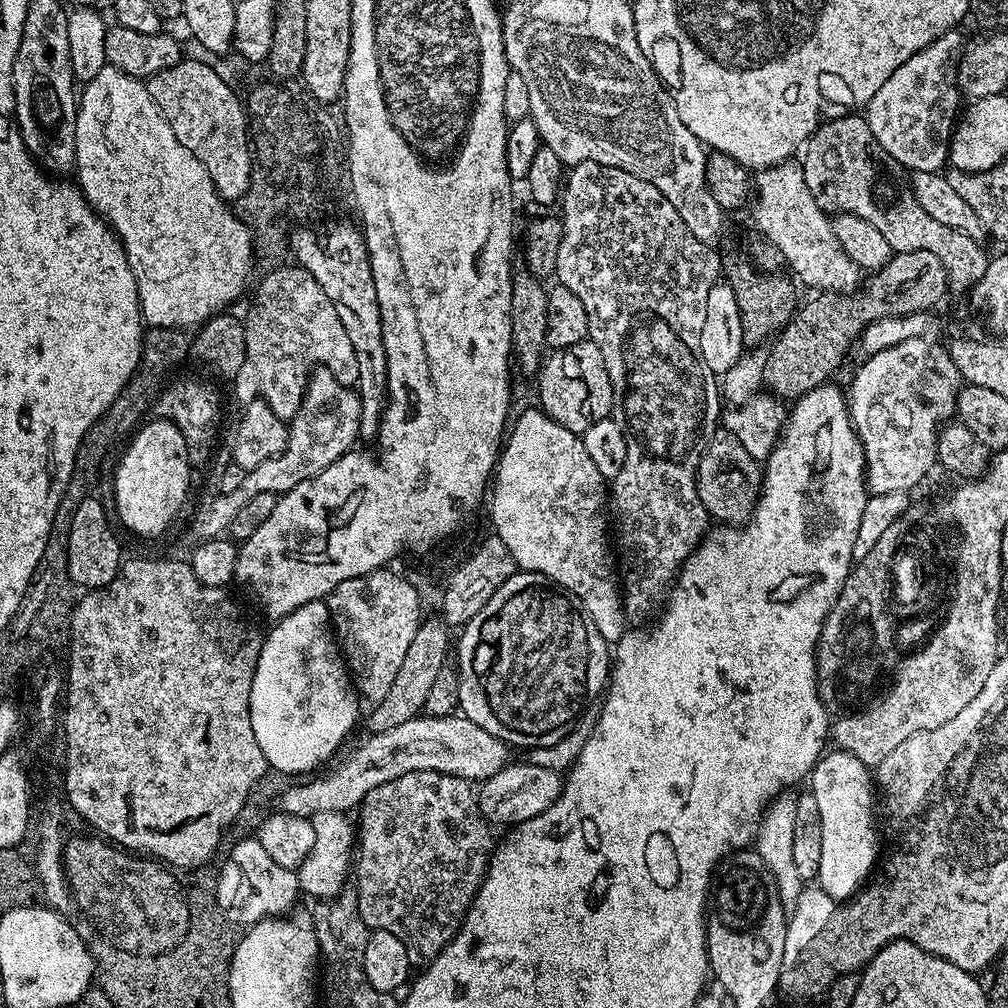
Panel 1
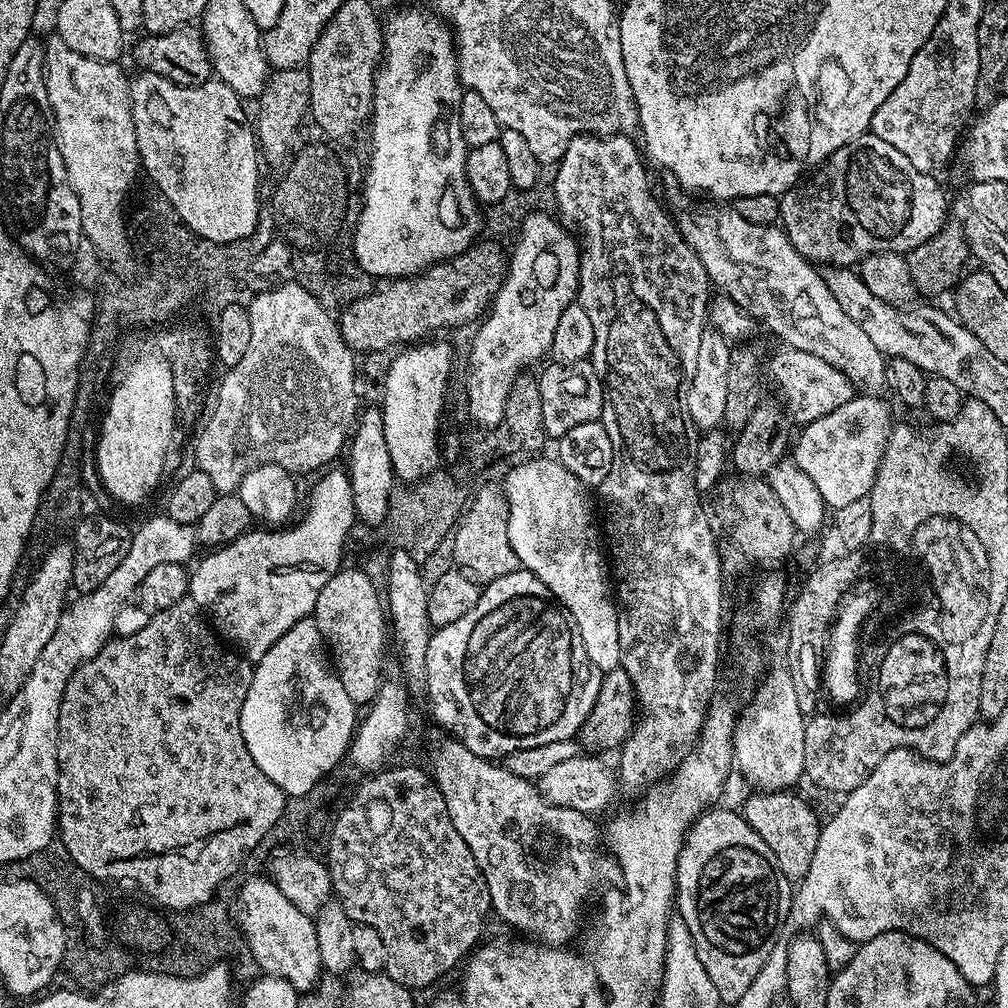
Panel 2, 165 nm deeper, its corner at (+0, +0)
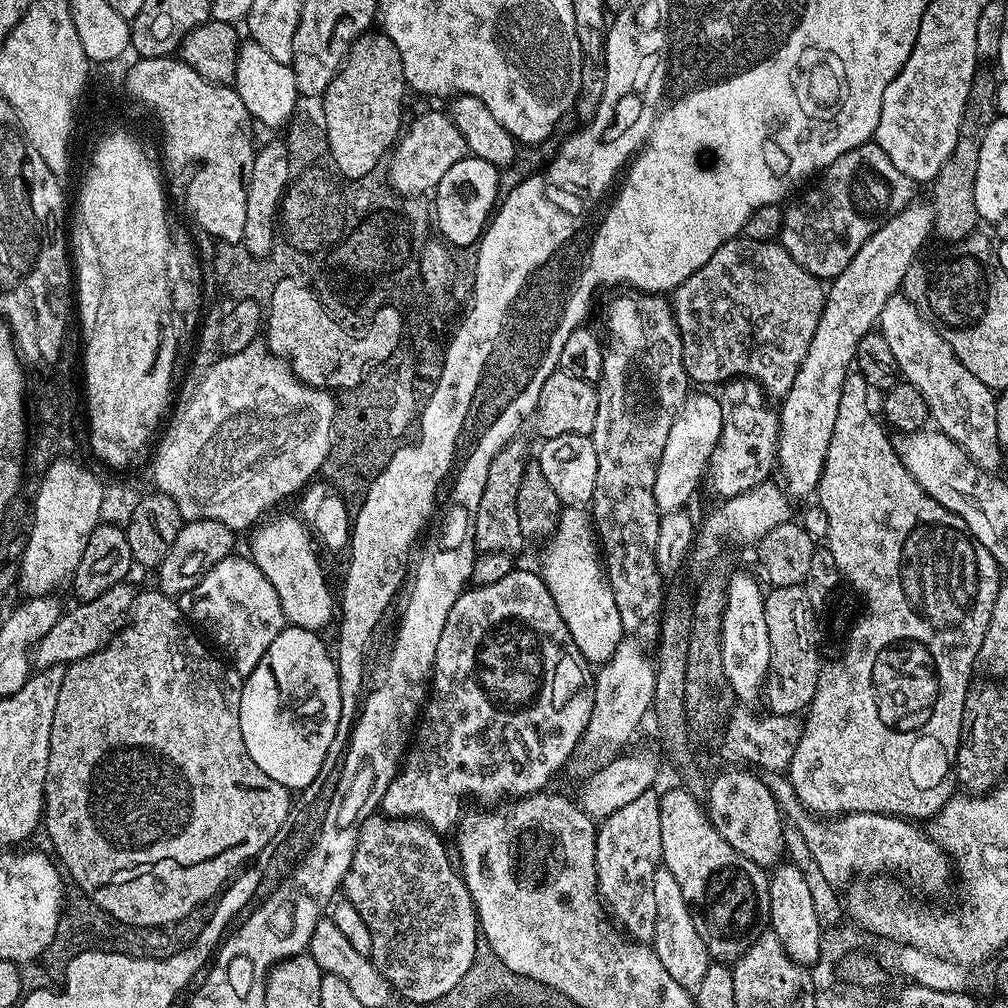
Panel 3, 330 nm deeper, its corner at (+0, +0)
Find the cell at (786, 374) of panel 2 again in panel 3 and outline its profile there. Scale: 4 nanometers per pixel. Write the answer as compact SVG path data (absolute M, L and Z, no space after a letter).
M743 377L731 378L721 383L714 392L719 406L722 407L722 434L720 435L718 446L715 447L714 454L708 463L707 480L709 488L714 490L721 499L728 499L744 495L751 492L756 487L761 487L764 481L774 472L776 463L777 442L780 436L779 413L774 409L764 406L754 406L764 399L761 386L755 380Z

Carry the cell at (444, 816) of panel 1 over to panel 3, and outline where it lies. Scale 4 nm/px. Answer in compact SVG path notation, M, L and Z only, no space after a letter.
M373 814L360 825L354 858L342 885L343 899L362 914L362 922L370 930L372 963L393 989L404 995L405 1001L414 1003L434 1002L449 993L466 974L475 956L476 907L463 875L440 840L441 835L423 820Z

